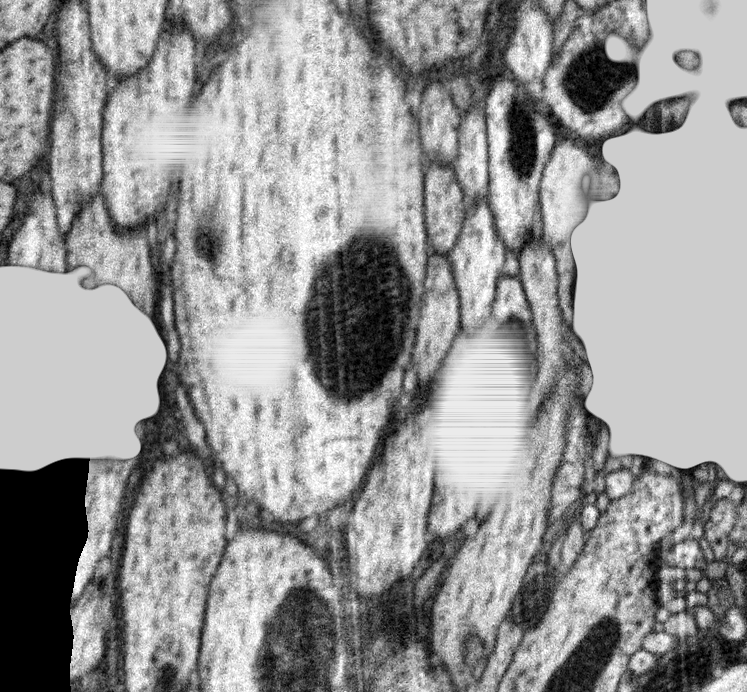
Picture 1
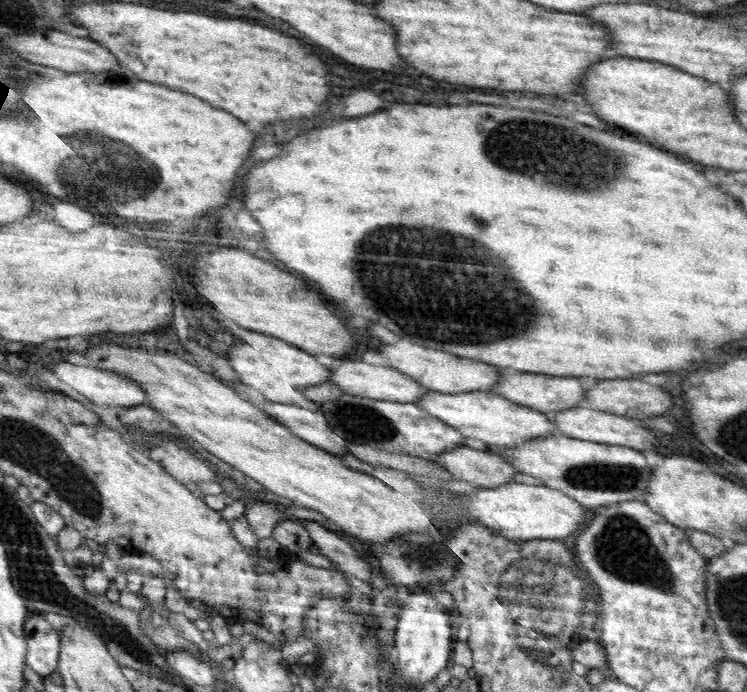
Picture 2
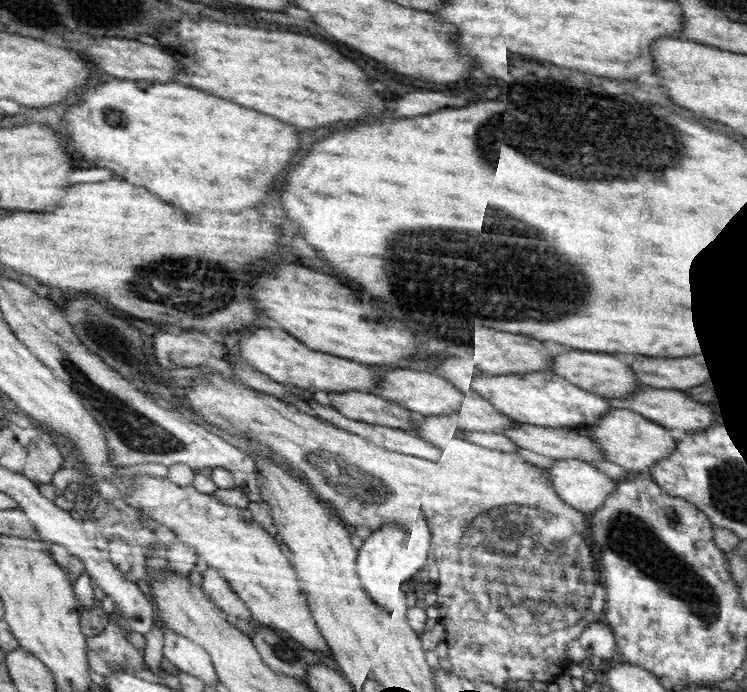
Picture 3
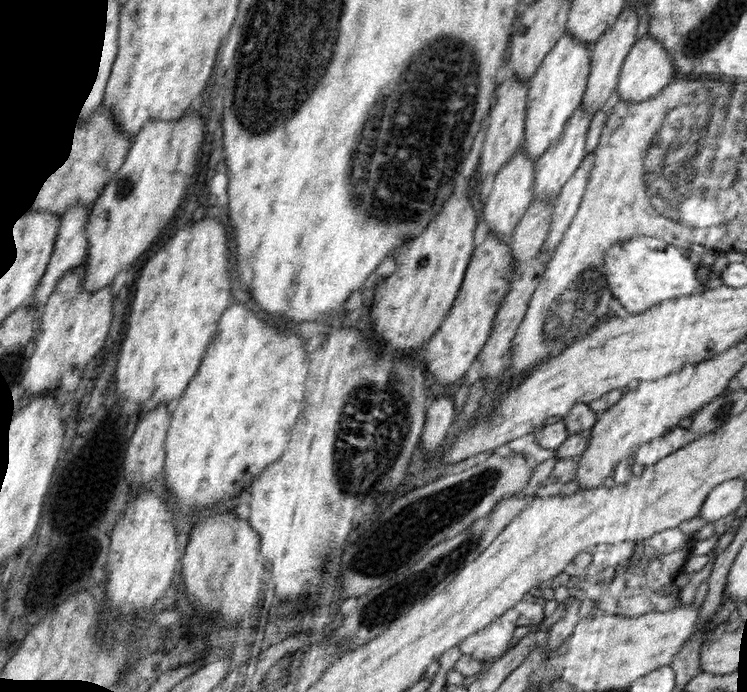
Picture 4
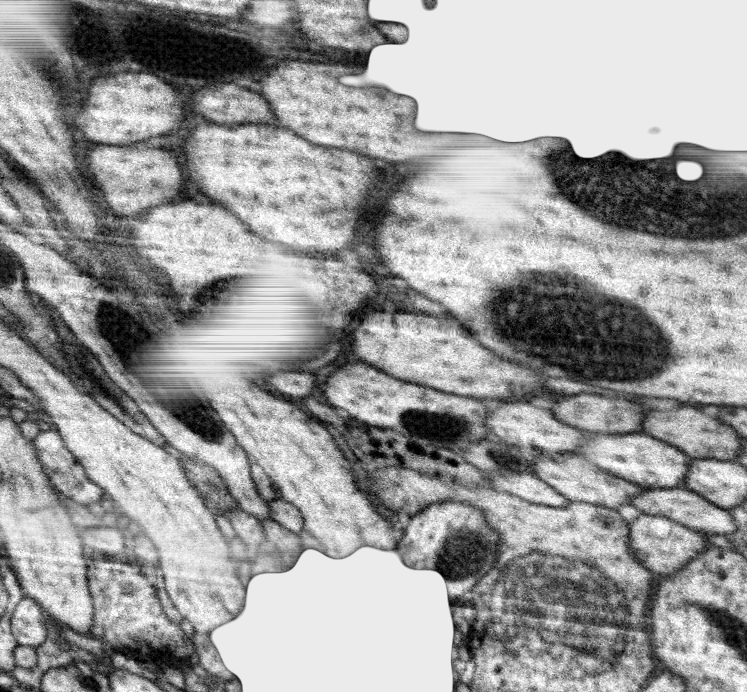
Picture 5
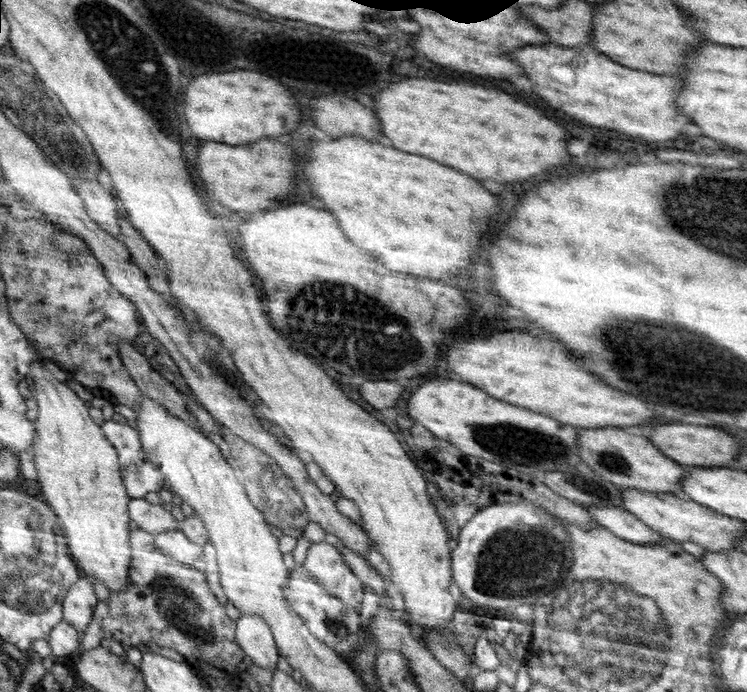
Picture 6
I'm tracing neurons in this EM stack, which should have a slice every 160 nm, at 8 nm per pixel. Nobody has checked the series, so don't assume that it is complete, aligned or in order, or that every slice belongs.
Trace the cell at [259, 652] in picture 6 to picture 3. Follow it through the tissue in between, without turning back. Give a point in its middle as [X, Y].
[187, 657]

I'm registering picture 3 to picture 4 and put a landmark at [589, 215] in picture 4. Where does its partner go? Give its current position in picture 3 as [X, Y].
[458, 455]

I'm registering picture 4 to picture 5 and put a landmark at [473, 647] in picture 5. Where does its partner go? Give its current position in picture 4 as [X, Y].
[733, 245]

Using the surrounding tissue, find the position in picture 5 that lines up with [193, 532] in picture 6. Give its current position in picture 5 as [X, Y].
[140, 537]

